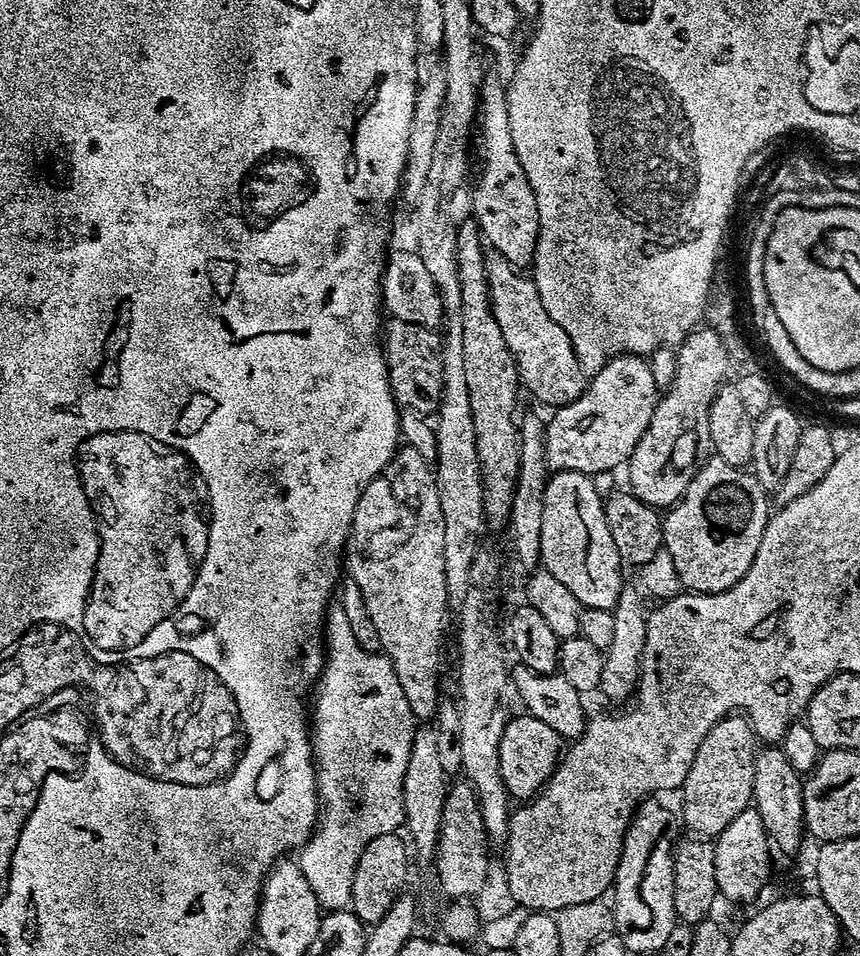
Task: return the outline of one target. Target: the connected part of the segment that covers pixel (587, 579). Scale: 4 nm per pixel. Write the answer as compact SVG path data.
M553 471L544 486L544 505L542 506L542 550L540 563L543 571L554 574L578 598L585 608L613 609L620 600L620 568L622 561L610 538L610 526L606 522L602 492L596 489L597 481L581 472Z

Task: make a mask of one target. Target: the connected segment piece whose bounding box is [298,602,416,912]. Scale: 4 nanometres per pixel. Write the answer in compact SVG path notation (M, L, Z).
M338 602L331 603L325 611L325 662L324 669L318 681L316 691L317 690L318 696L314 706L314 722L311 721L310 724L310 739L312 742L313 763L316 765L316 789L319 812L317 825L313 829L311 838L299 851L298 863L303 871L303 876L307 882L310 883L310 888L313 890L316 901L319 902L321 909L326 912L343 911L351 905L354 870L356 869L358 858L361 857L362 850L364 850L374 838L391 835L403 827L404 780L406 766L409 765L412 739L416 733L416 719L415 716L412 715L409 703L406 702L404 692L402 692L398 686L397 676L393 674L391 661L381 653L362 648L358 642L356 642L356 638L354 638L350 624L344 613L344 608Z

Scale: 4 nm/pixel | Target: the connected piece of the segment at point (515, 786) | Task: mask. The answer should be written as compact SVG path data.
M521 714L505 723L502 730L502 742L498 742L498 766L502 774L502 782L508 788L509 797L516 802L527 802L545 787L548 779L556 770L562 759L562 737L546 722L538 722L538 718Z

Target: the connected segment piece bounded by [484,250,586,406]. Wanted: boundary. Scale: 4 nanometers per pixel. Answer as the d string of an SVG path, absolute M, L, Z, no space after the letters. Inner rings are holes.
M491 250L485 251L484 269L492 299L492 313L498 322L498 330L502 330L502 338L506 338L506 346L510 346L523 391L551 406L574 402L585 390L586 373L578 362L566 330L562 330L562 326L546 314L535 279L506 262L502 254Z

